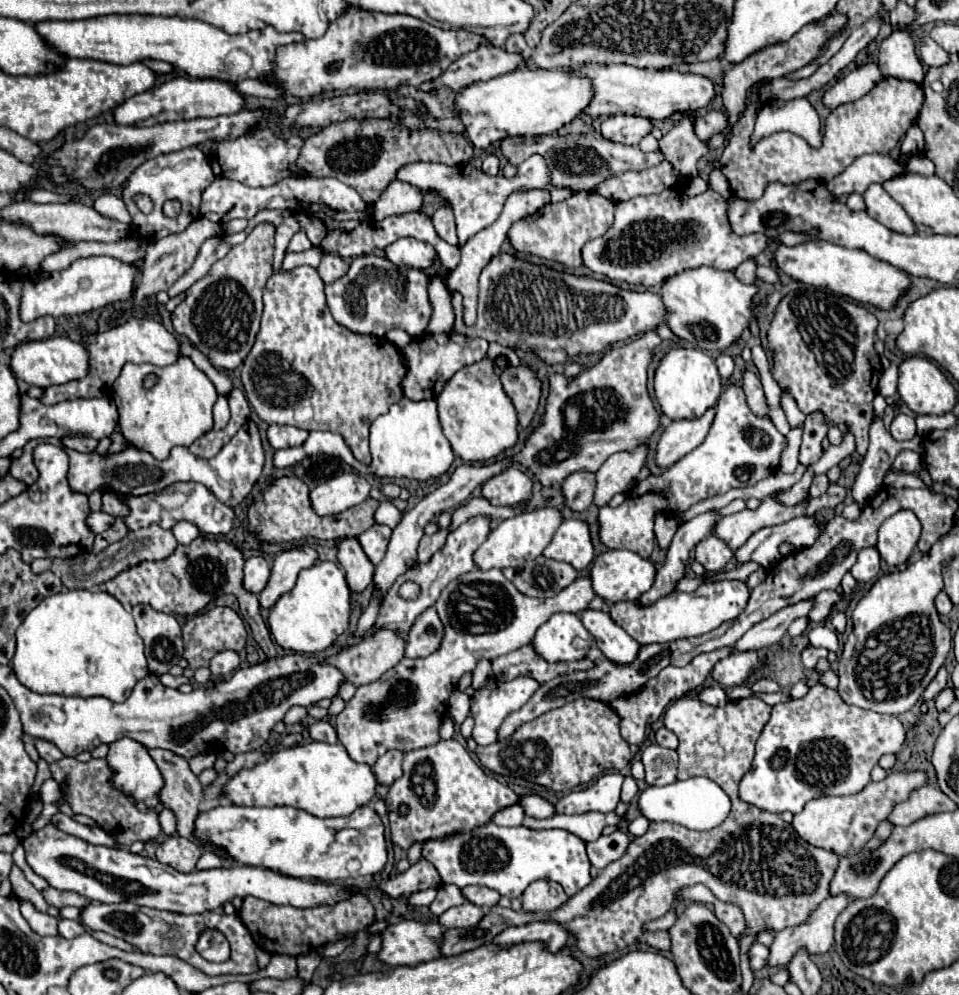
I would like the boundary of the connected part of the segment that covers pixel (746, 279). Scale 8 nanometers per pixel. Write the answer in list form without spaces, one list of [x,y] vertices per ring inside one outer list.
[[[745,260],[743,264],[739,264],[739,266],[733,270],[733,274],[735,274],[735,278],[737,278],[739,282],[743,282],[743,284],[753,284],[753,282],[755,282],[755,268],[757,268],[757,264],[755,264],[753,260]]]

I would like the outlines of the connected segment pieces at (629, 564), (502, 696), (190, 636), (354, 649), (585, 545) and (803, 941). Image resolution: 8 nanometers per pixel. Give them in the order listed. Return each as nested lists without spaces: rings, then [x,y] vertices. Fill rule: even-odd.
[[[607,550],[605,554],[599,554],[593,560],[593,566],[591,566],[593,590],[607,602],[621,602],[621,600],[635,602],[641,594],[645,594],[653,586],[655,572],[657,568],[649,558],[641,558],[631,550]]]
[[[517,676],[509,682],[493,682],[475,690],[471,696],[471,714],[475,718],[473,740],[477,744],[497,742],[497,730],[509,712],[521,708],[537,690],[539,682],[531,676]]]
[[[227,606],[211,608],[205,614],[199,614],[191,620],[187,620],[183,626],[183,644],[185,644],[183,658],[189,662],[191,670],[197,670],[201,666],[209,666],[209,660],[221,650],[241,652],[245,648],[245,642],[247,642],[245,624],[241,620],[241,616]]]
[[[379,628],[379,630],[373,630],[359,644],[343,650],[341,654],[325,658],[325,662],[341,668],[341,672],[345,672],[345,680],[353,682],[355,686],[361,686],[361,684],[369,684],[369,682],[379,680],[387,670],[397,666],[405,654],[405,646],[407,646],[407,642],[405,642],[405,638],[401,638],[399,632],[389,630],[389,628]]]
[[[565,520],[543,554],[553,560],[567,562],[579,572],[585,570],[595,558],[595,548],[589,538],[589,524],[583,520]]]
[[[835,894],[835,896],[827,896],[811,914],[809,918],[793,928],[785,928],[781,932],[775,934],[775,942],[771,944],[771,956],[769,956],[769,966],[783,966],[789,964],[789,960],[793,958],[795,952],[799,952],[801,948],[807,948],[811,954],[825,954],[829,948],[833,948],[833,924],[835,918],[847,908],[849,904],[849,896],[847,894]]]

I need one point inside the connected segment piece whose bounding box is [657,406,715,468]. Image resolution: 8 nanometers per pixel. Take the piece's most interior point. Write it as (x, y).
(680, 437)

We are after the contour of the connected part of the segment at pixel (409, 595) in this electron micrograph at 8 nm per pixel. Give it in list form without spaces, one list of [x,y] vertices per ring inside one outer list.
[[[403,582],[399,588],[399,596],[405,600],[415,600],[415,598],[419,598],[419,594],[421,594],[421,588],[415,582]]]

